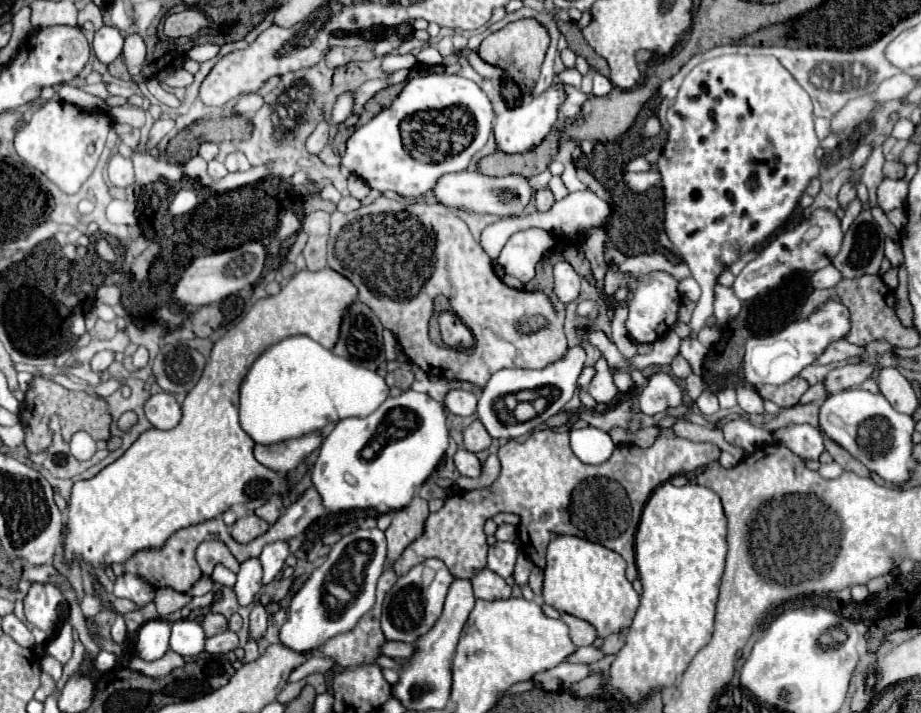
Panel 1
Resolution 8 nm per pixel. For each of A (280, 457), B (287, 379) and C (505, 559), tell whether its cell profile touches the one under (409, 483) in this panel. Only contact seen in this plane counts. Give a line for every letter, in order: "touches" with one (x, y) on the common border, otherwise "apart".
A: touches (321, 442)
B: touches (364, 416)
C: apart

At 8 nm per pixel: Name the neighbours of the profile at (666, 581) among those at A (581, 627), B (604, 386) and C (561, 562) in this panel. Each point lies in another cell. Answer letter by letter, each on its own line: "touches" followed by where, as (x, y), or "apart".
A: apart
B: apart
C: touches (636, 610)

